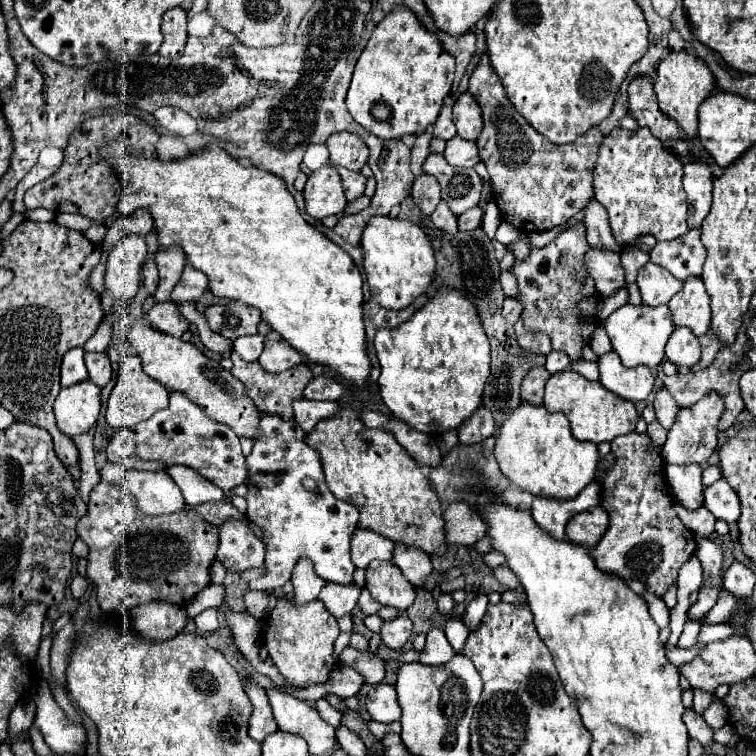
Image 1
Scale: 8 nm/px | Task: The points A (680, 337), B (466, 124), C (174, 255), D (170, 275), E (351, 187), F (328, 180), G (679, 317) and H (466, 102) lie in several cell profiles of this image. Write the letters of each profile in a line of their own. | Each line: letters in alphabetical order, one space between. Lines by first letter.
A
B H
C D
E
F
G

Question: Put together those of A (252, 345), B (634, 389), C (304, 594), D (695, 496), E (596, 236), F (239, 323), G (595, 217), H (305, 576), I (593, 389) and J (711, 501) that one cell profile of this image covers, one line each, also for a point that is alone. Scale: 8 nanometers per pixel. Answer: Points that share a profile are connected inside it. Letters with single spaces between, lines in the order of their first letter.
A
B
C H
D
E G
F
I
J

